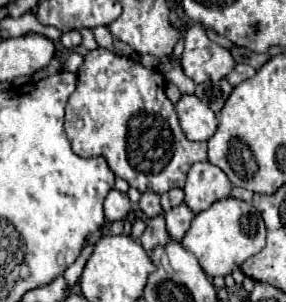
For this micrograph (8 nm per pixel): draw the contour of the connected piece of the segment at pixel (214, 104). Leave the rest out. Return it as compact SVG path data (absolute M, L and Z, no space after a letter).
M221 79L217 85L211 83L211 81L197 85L195 95L197 95L201 101L205 101L215 113L219 113L221 107L225 105L225 101L227 101L227 97L229 97L231 91L233 91L233 87L231 87L225 79Z

